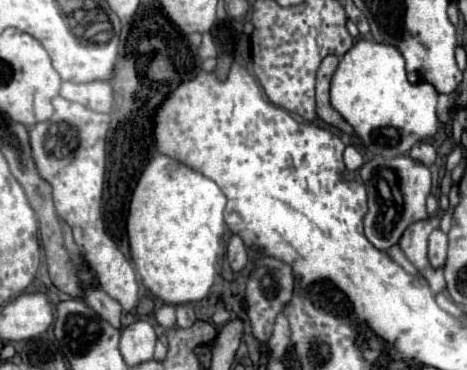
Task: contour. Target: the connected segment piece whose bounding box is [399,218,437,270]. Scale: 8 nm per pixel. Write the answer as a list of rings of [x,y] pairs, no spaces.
[[[433,218],[429,220],[421,220],[411,224],[403,238],[401,238],[401,250],[405,252],[405,256],[415,264],[417,270],[425,270],[429,268],[429,258],[427,258],[427,236],[431,234],[431,230],[437,226],[437,222]]]

